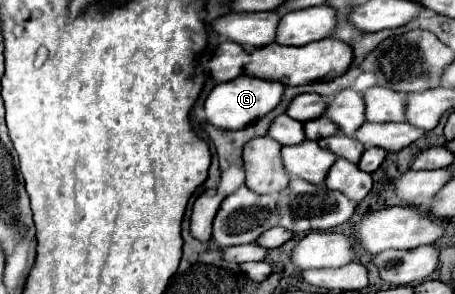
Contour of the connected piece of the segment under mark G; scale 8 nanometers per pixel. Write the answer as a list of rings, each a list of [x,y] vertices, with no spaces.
[[[246,74],[238,76],[236,80],[220,82],[214,86],[214,90],[208,94],[208,98],[204,102],[206,120],[224,130],[246,128],[250,122],[266,116],[270,110],[274,110],[278,106],[278,102],[282,100],[282,90],[284,90],[284,86],[280,82],[260,80],[260,78],[252,78]]]

